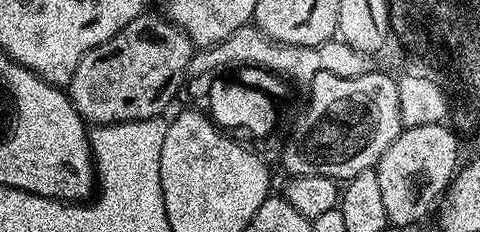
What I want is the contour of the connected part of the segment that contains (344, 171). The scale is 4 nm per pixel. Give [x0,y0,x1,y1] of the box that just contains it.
[282,70,404,182]

